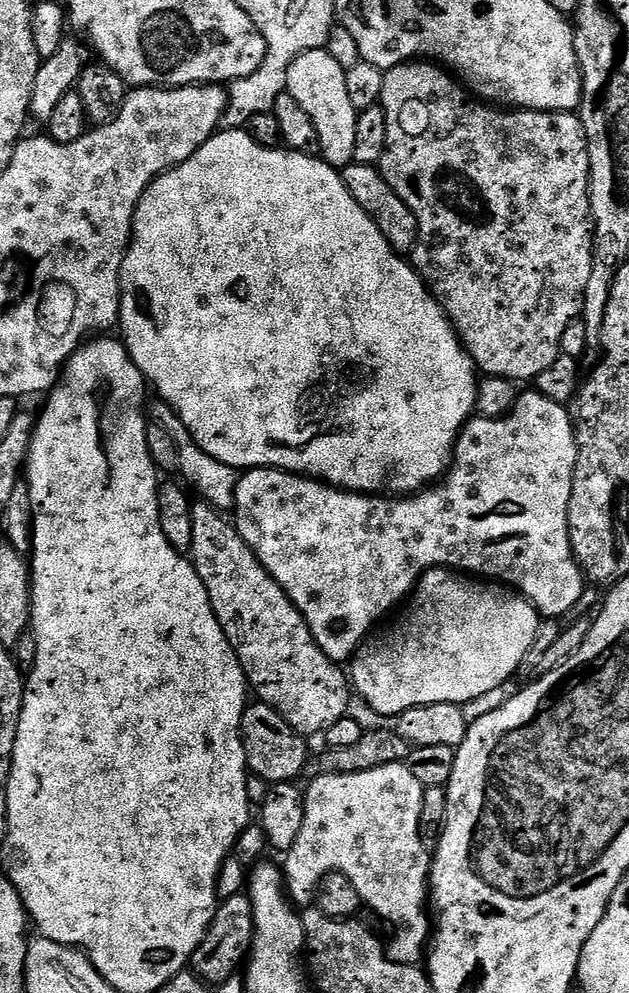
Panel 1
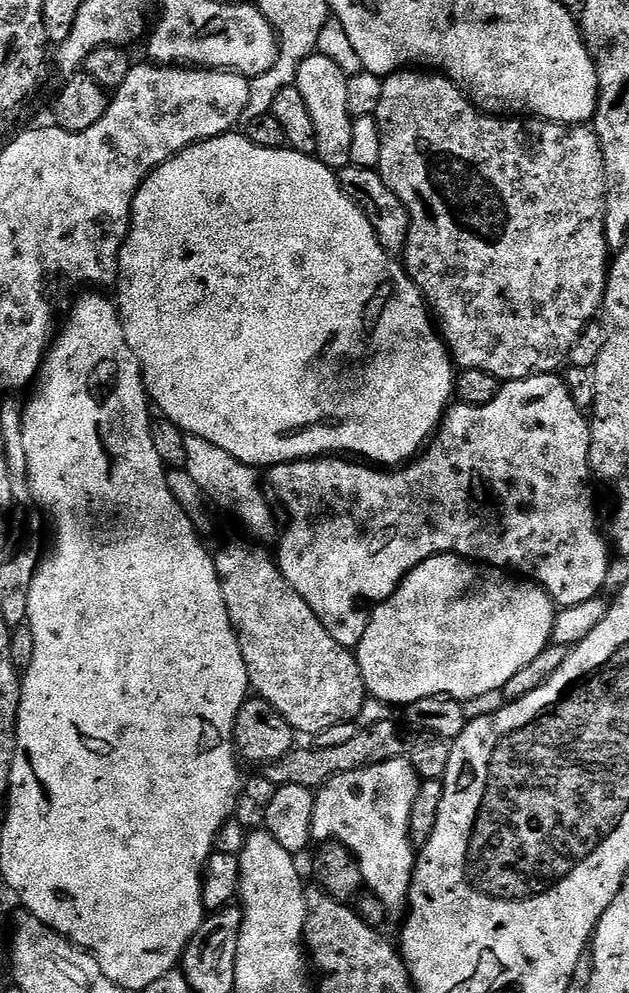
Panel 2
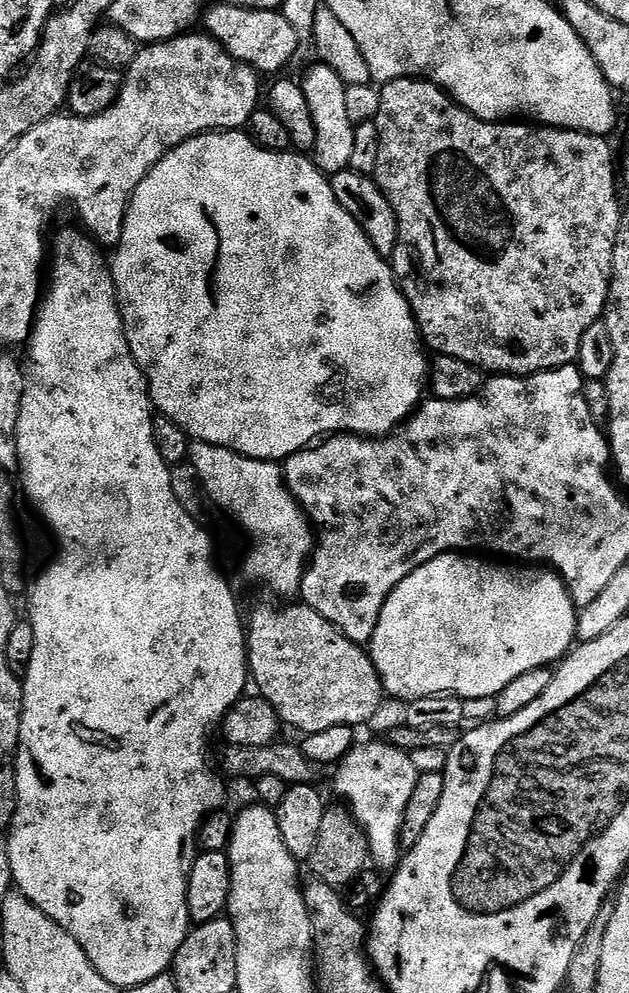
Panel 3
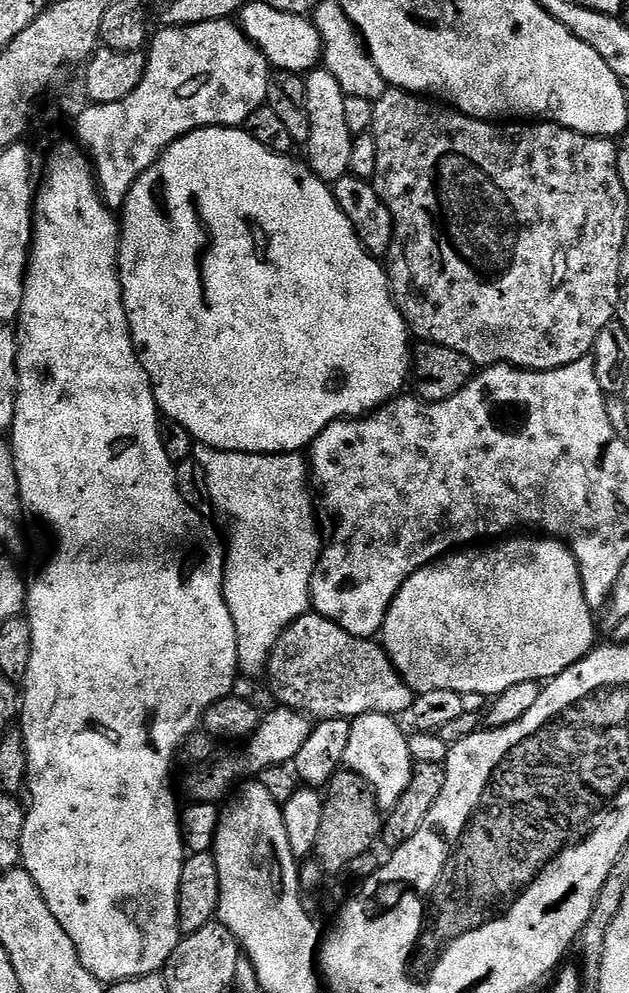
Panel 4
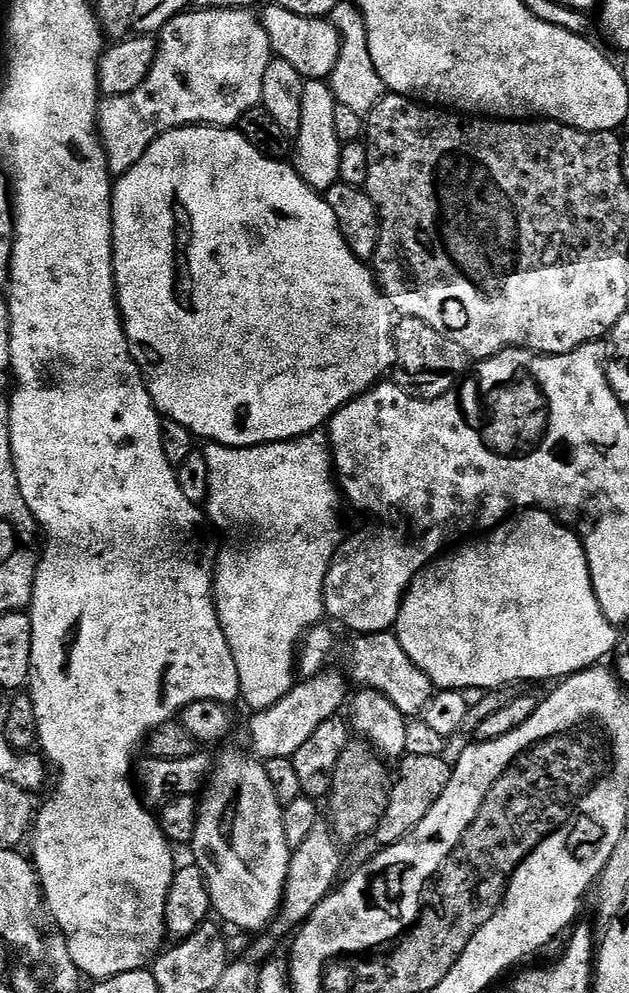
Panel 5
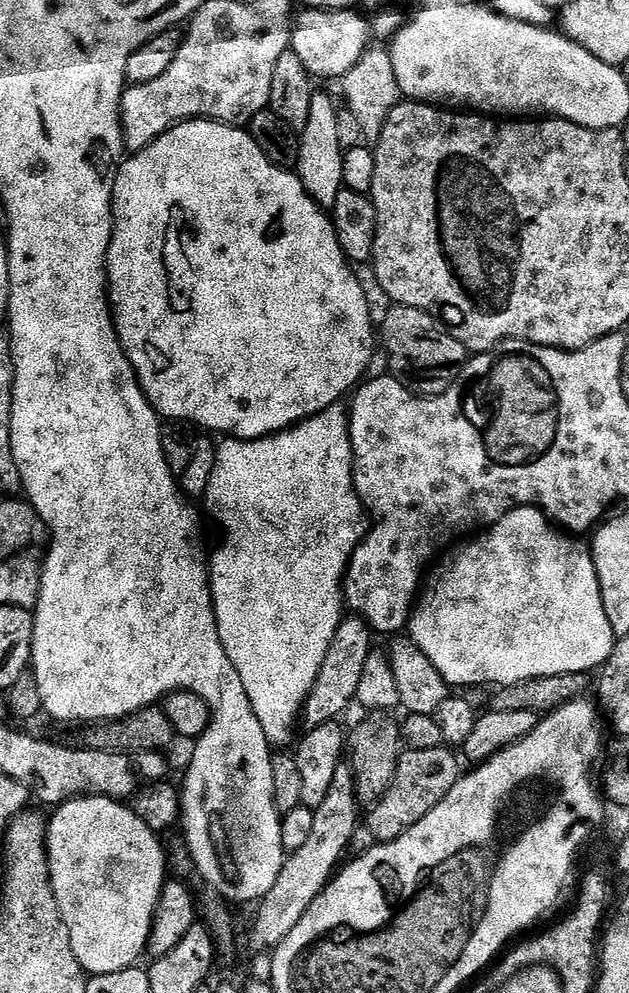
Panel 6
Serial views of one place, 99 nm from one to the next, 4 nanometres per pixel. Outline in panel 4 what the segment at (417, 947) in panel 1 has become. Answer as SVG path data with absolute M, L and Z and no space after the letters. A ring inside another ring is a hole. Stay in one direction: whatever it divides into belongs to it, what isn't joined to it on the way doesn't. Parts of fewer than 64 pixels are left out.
M375 712L374 714L362 714L352 720L350 743L346 745L343 767L361 776L372 787L377 805L381 809L395 808L402 794L406 794L406 786L410 786L414 763L408 738L409 733L405 731L401 721L395 716Z

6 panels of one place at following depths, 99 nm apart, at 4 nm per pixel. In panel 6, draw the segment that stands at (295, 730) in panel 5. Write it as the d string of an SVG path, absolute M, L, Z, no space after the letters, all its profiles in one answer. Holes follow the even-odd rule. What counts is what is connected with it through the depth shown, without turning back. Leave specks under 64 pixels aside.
M346 618L341 621L338 634L327 652L326 662L323 664L315 686L313 686L304 706L302 720L303 723L306 722L305 725L308 728L316 728L318 725L324 725L328 721L339 719L339 715L355 703L366 660L374 650L372 639L374 639L373 633L363 620Z

